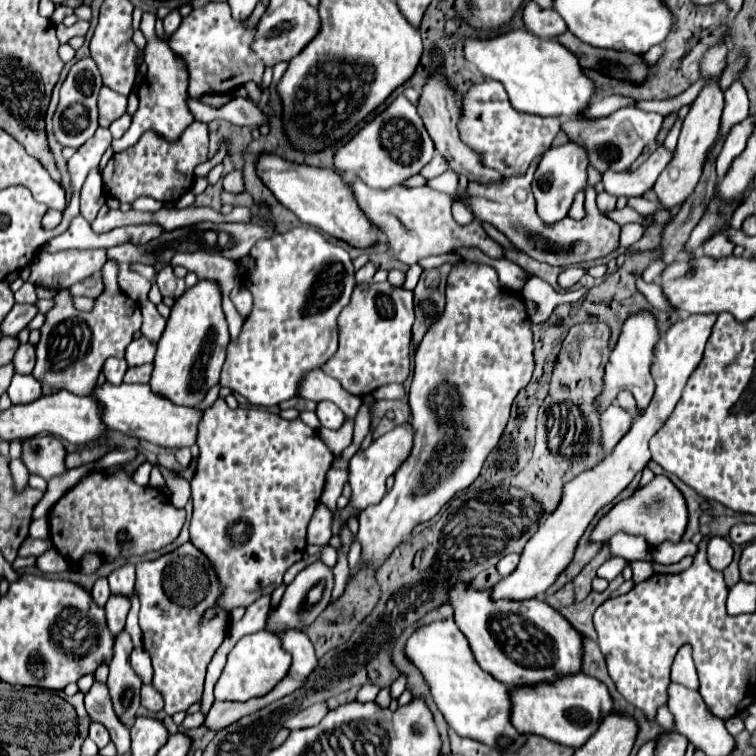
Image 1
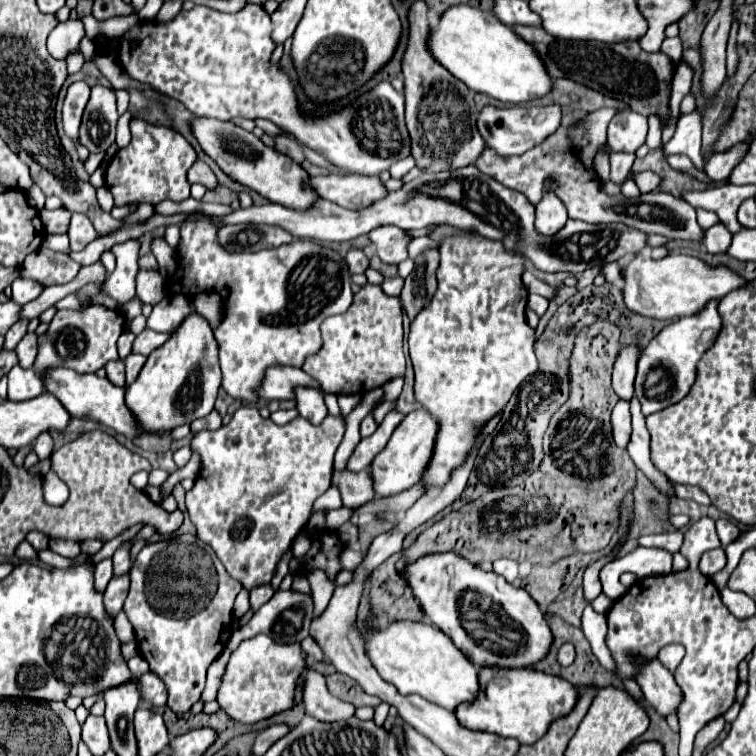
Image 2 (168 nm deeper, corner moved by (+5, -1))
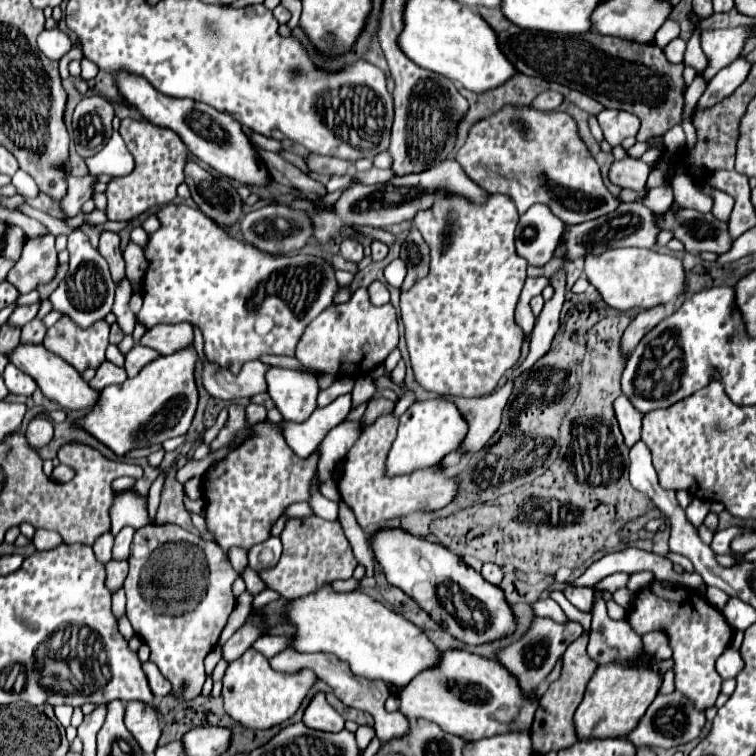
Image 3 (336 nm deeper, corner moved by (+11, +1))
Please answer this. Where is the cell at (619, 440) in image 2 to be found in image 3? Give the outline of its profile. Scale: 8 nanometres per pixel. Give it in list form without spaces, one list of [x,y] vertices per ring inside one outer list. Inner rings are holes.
[[[623,394],[615,400],[615,414],[617,414],[617,420],[619,420],[621,432],[625,436],[625,444],[631,448],[641,438],[643,414]]]

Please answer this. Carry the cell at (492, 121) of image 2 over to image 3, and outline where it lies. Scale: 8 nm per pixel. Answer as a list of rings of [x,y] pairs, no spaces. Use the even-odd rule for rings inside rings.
[[[545,90],[545,92],[541,92],[541,94],[533,100],[533,108],[543,110],[543,112],[549,112],[549,110],[557,110],[561,102],[563,102],[563,96],[561,96],[559,92]]]

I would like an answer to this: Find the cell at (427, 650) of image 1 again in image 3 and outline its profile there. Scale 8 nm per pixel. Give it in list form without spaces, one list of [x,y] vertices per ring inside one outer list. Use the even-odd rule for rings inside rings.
[[[323,584],[315,592],[291,600],[283,608],[283,622],[287,618],[289,624],[295,626],[295,632],[289,638],[289,648],[335,654],[349,662],[355,674],[381,678],[395,686],[407,686],[417,672],[435,666],[439,658],[439,650],[419,626],[359,590],[335,592],[331,584]]]

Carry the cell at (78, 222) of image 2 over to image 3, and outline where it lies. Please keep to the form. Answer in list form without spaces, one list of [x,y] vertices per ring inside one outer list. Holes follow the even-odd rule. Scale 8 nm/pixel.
[[[75,230],[69,236],[67,250],[69,250],[69,272],[65,280],[57,286],[57,290],[49,296],[49,300],[53,302],[55,310],[69,314],[69,318],[77,326],[89,328],[91,324],[95,324],[97,320],[103,320],[111,312],[113,302],[115,302],[115,284],[111,280],[105,258],[101,258],[99,250],[91,246],[89,238],[81,230]]]

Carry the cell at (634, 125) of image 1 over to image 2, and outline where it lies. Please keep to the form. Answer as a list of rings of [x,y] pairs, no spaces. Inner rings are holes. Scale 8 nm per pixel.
[[[623,110],[613,116],[607,130],[607,144],[613,152],[635,152],[645,144],[647,116]]]

